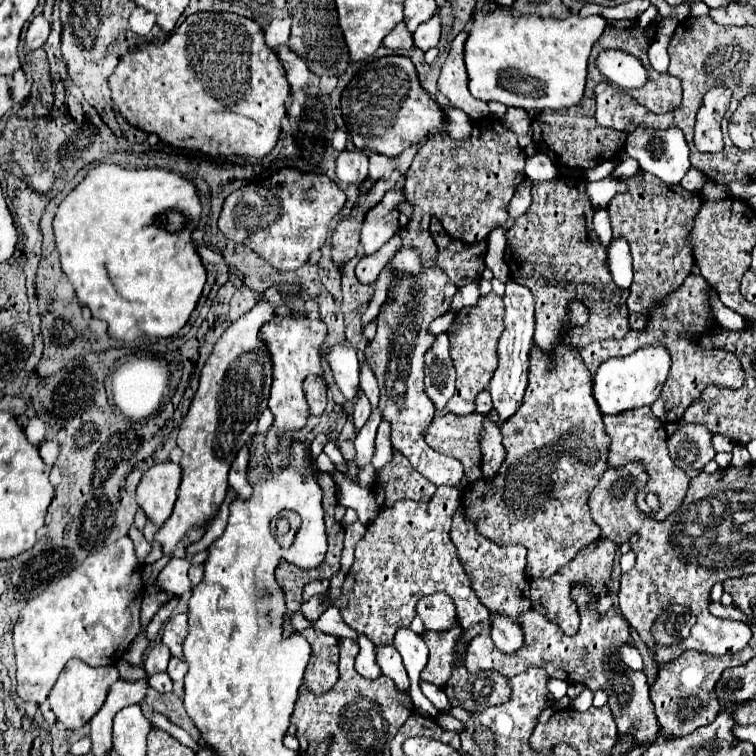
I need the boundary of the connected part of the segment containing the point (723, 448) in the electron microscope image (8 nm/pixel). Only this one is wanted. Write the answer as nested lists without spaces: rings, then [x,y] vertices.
[[[718,433],[713,434],[712,445],[717,453],[732,452],[734,448],[734,443],[730,440],[730,438]]]

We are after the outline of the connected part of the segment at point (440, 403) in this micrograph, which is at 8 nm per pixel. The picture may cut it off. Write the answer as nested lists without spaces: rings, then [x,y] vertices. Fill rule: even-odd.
[[[448,334],[436,336],[436,342],[426,352],[424,372],[426,372],[426,380],[424,380],[426,394],[430,396],[430,400],[438,410],[446,408],[446,402],[454,394],[454,378],[456,378],[454,362],[450,358]]]

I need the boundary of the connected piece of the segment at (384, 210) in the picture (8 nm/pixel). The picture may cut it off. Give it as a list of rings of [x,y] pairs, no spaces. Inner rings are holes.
[[[392,188],[392,190],[388,190],[388,194],[384,194],[384,198],[378,202],[378,206],[368,210],[368,214],[364,216],[360,242],[362,242],[366,256],[376,252],[378,248],[382,248],[400,230],[400,222],[398,222],[398,216],[400,216],[398,204],[400,202],[406,202],[404,190]]]

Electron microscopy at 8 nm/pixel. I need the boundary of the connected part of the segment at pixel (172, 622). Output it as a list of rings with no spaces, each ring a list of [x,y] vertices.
[[[176,614],[172,616],[162,632],[162,644],[166,644],[172,652],[172,656],[182,658],[182,642],[188,634],[188,618],[186,614]]]

